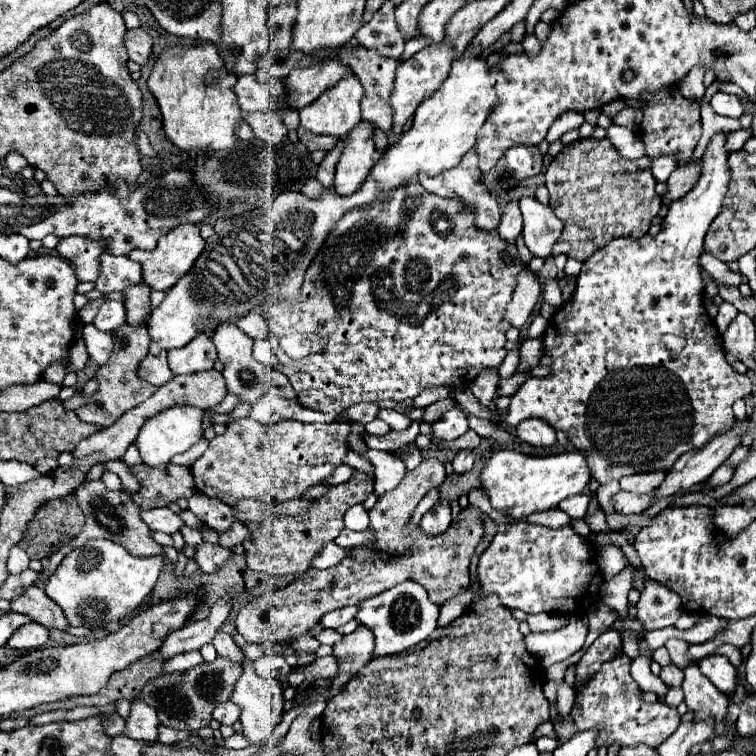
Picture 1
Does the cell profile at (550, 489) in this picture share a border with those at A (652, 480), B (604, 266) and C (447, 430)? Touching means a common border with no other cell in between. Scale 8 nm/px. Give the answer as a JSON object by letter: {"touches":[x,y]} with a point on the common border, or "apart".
{"A":"apart","B":{"touches":[587,459]},"C":"apart"}

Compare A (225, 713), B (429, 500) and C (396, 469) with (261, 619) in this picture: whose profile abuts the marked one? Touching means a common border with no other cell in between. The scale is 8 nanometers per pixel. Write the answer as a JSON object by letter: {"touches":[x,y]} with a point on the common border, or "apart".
{"A":"apart","B":{"touches":[422,498]},"C":{"touches":[395,486]}}

